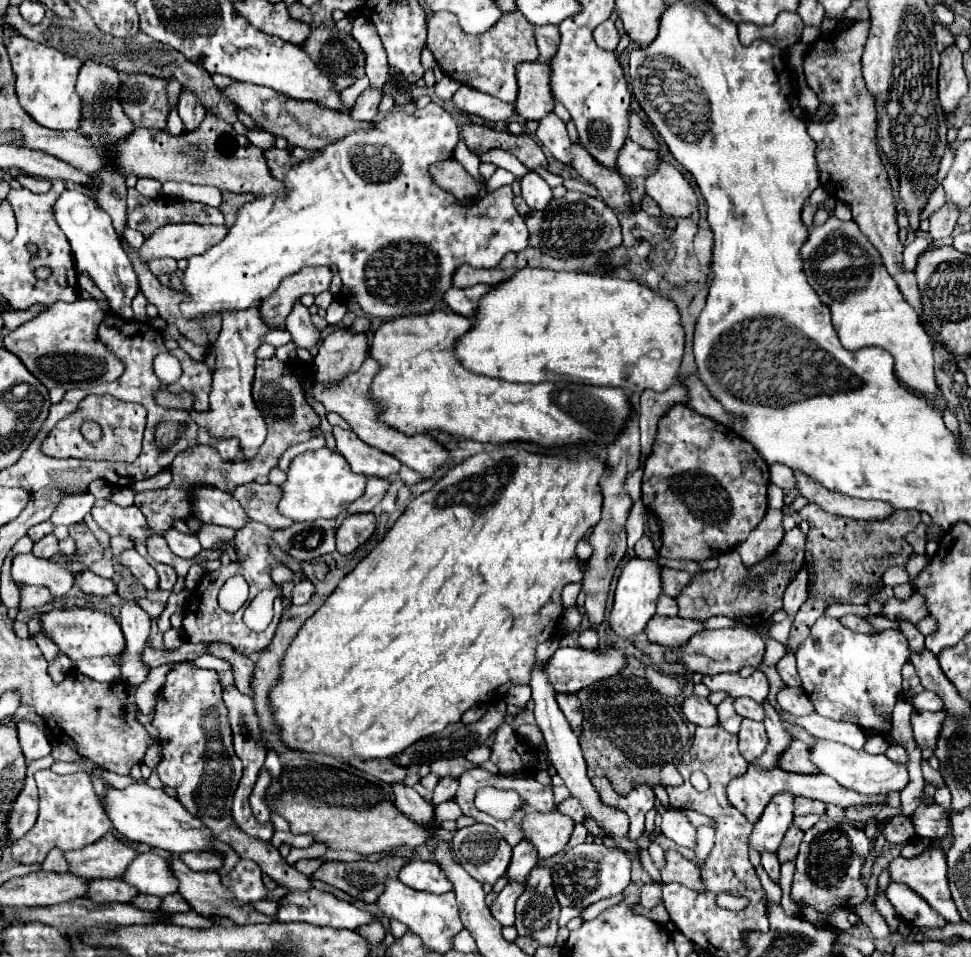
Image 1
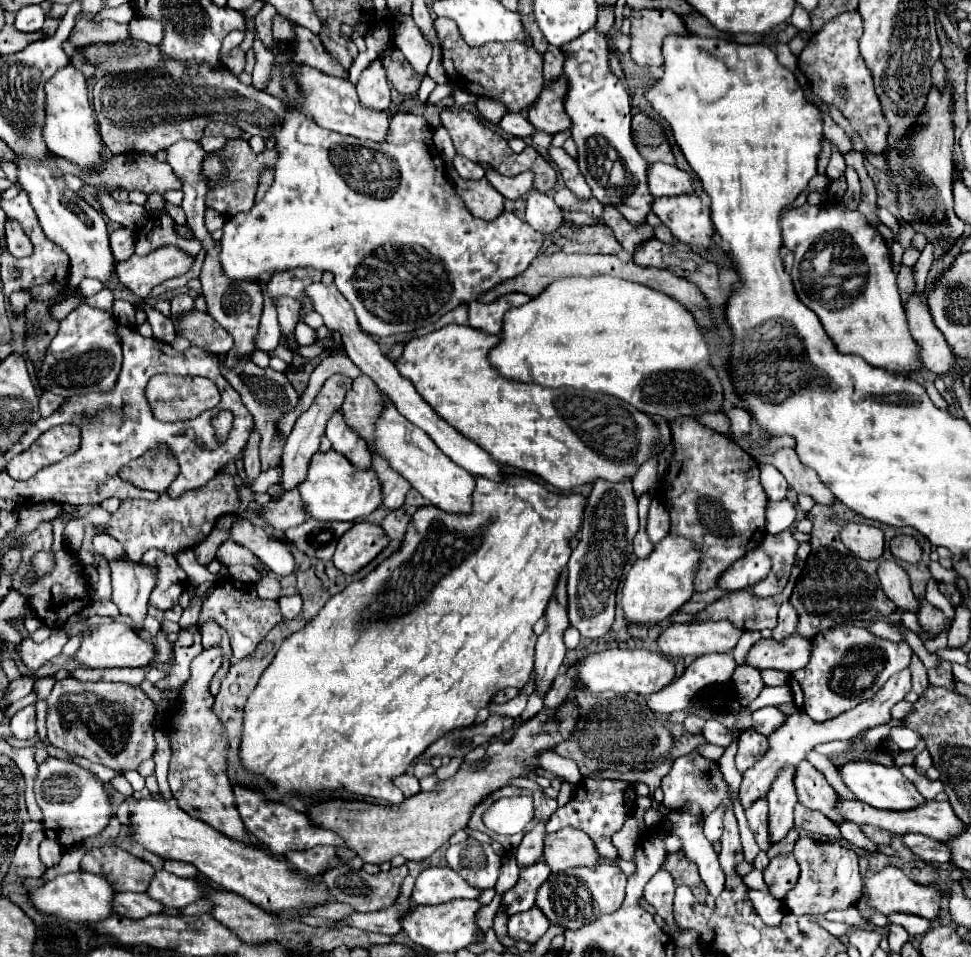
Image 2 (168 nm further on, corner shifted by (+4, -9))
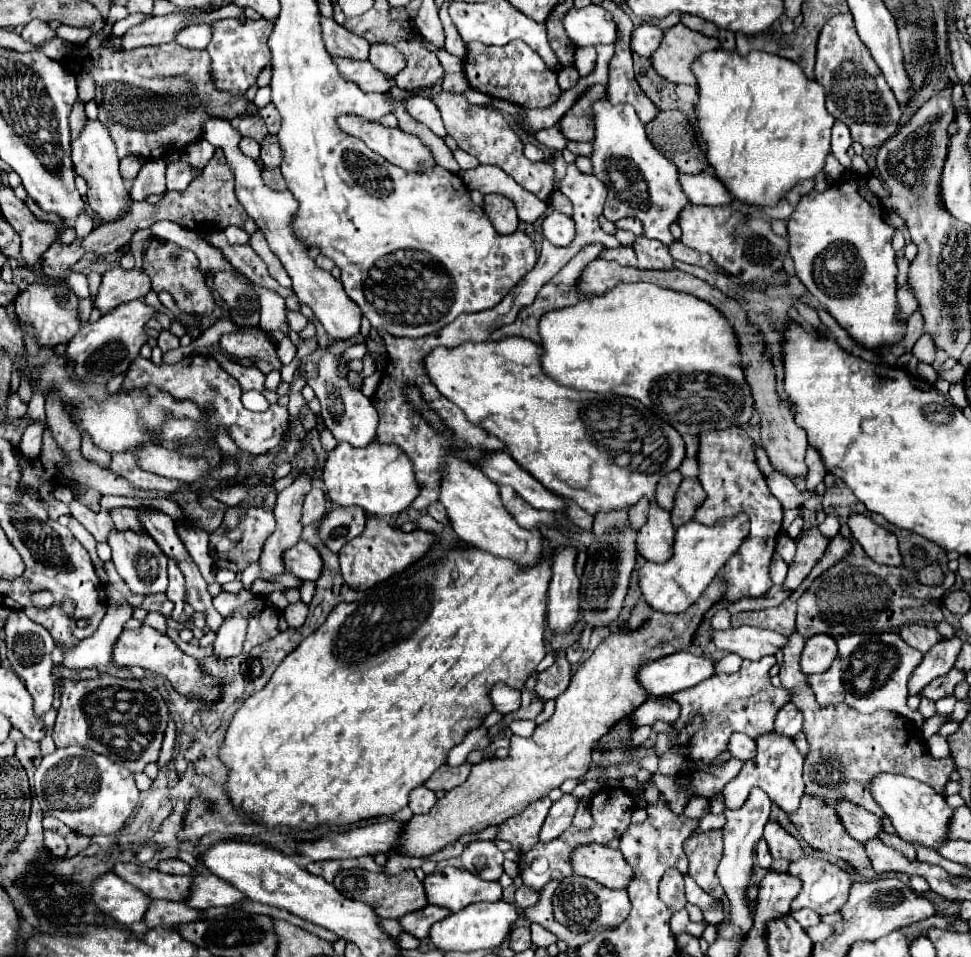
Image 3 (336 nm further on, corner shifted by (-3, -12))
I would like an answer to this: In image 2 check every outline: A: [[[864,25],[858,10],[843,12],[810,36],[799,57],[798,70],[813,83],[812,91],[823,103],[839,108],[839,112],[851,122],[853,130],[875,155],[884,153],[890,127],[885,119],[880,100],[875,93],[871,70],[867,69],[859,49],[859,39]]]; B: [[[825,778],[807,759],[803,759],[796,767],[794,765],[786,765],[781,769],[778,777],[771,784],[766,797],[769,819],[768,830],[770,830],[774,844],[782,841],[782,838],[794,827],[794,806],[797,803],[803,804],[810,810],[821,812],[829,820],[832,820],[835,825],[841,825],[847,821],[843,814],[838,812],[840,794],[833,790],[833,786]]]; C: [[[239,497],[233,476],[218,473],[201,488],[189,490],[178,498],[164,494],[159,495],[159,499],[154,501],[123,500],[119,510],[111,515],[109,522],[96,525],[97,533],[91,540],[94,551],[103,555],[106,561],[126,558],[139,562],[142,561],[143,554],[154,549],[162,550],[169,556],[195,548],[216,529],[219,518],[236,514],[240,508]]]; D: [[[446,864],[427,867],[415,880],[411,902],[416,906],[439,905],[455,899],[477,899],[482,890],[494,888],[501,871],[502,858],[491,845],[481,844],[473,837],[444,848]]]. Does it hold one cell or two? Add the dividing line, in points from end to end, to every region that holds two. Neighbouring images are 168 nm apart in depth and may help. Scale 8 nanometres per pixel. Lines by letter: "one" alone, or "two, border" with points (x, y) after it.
A: one
B: two, border (796, 767), (793, 783), (798, 802)
C: two, border (97, 530), (103, 529), (112, 536), (122, 547), (128, 558)
D: two, border (445, 864), (470, 885), (482, 889)

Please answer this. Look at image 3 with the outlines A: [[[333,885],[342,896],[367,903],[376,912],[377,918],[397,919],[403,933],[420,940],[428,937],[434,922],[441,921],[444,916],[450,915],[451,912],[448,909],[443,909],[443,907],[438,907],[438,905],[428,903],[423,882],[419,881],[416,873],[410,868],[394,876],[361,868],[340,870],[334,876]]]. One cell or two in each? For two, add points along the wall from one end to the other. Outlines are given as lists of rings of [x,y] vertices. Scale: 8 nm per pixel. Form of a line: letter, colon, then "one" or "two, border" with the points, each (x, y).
A: two, border (429, 904), (406, 912), (397, 919)

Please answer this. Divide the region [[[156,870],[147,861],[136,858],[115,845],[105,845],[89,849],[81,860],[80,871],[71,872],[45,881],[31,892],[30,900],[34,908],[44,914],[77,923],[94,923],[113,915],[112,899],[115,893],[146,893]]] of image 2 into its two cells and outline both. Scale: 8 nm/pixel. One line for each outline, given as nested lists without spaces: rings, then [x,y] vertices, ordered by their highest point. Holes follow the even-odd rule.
[[[115,845],[89,849],[81,860],[80,871],[104,876],[116,893],[146,893],[156,870],[147,861],[136,858]]]
[[[78,871],[63,874],[51,881],[45,881],[38,889],[31,892],[30,900],[34,908],[44,914],[77,923],[94,923],[113,915],[112,899],[115,897],[115,888],[104,876],[91,872]]]

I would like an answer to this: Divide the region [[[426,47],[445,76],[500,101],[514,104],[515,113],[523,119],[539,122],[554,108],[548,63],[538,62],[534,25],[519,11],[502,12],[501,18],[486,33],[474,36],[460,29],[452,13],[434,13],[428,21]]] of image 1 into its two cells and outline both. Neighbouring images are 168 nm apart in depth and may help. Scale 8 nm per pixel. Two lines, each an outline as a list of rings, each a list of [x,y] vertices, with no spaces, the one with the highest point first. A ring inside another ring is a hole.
[[[519,11],[502,12],[501,18],[486,33],[474,36],[460,29],[458,20],[452,13],[434,13],[428,21],[426,47],[437,60],[445,76],[455,79],[461,85],[467,85],[512,104],[518,93],[518,64],[536,61],[539,57],[534,25]]]
[[[532,61],[516,68],[518,93],[514,102],[515,113],[523,119],[539,122],[552,112],[555,104],[549,86],[548,63]]]

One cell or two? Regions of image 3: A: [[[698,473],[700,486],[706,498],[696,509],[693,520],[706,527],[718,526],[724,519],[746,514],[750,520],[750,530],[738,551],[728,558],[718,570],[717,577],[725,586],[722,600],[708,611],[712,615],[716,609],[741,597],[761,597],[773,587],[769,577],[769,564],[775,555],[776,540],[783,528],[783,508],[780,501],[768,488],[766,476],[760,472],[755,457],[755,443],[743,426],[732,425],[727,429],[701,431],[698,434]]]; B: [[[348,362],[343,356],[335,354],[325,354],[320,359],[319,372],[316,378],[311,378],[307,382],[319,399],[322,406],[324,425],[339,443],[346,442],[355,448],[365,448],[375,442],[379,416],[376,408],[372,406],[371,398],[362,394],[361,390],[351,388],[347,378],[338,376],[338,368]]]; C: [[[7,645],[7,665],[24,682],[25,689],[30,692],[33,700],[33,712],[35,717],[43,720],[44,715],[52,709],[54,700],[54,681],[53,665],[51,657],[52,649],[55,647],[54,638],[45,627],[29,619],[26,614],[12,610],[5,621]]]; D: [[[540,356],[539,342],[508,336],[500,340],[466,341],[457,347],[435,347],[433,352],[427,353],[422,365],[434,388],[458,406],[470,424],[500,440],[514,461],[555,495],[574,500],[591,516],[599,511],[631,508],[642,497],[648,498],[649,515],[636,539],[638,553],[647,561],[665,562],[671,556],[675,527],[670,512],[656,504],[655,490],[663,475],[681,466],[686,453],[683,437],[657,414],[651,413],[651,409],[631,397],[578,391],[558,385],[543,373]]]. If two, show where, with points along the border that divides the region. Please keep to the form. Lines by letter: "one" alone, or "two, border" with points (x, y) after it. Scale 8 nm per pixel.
A: one
B: one
C: one
D: one

